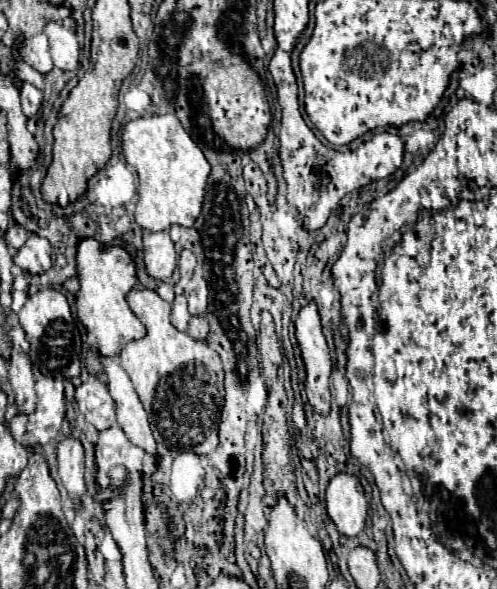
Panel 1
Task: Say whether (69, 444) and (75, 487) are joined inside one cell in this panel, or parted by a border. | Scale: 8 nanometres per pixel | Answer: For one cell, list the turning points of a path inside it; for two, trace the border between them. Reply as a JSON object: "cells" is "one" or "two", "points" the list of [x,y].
{"cells":"one","points":[[66,453],[71,481]]}

